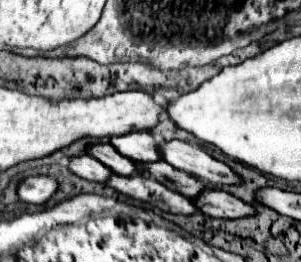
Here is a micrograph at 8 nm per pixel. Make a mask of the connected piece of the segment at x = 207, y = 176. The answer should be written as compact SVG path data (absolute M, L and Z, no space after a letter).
M170 140L168 144L164 144L162 158L168 164L172 164L174 168L192 172L192 176L198 176L204 182L222 184L222 186L230 186L230 184L240 186L242 184L242 178L230 166L226 166L224 162L206 154L200 146L192 146L182 140Z

